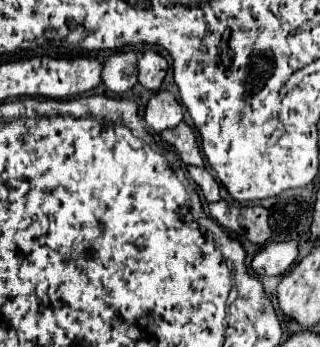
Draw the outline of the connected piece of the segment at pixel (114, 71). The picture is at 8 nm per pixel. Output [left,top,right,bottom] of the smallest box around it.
[102,51,138,95]

